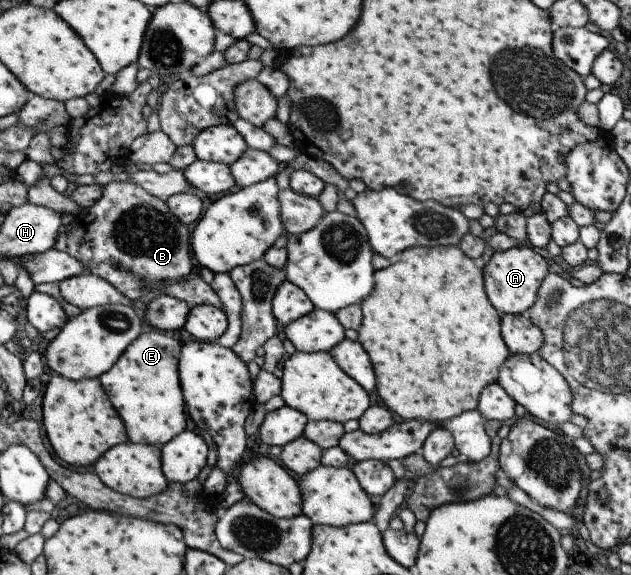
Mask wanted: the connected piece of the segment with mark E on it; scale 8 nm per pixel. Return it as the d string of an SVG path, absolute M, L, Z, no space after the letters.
M146 329L118 362L99 379L114 408L125 421L129 440L163 446L188 428L186 400L181 388L181 348L176 338L156 329Z

